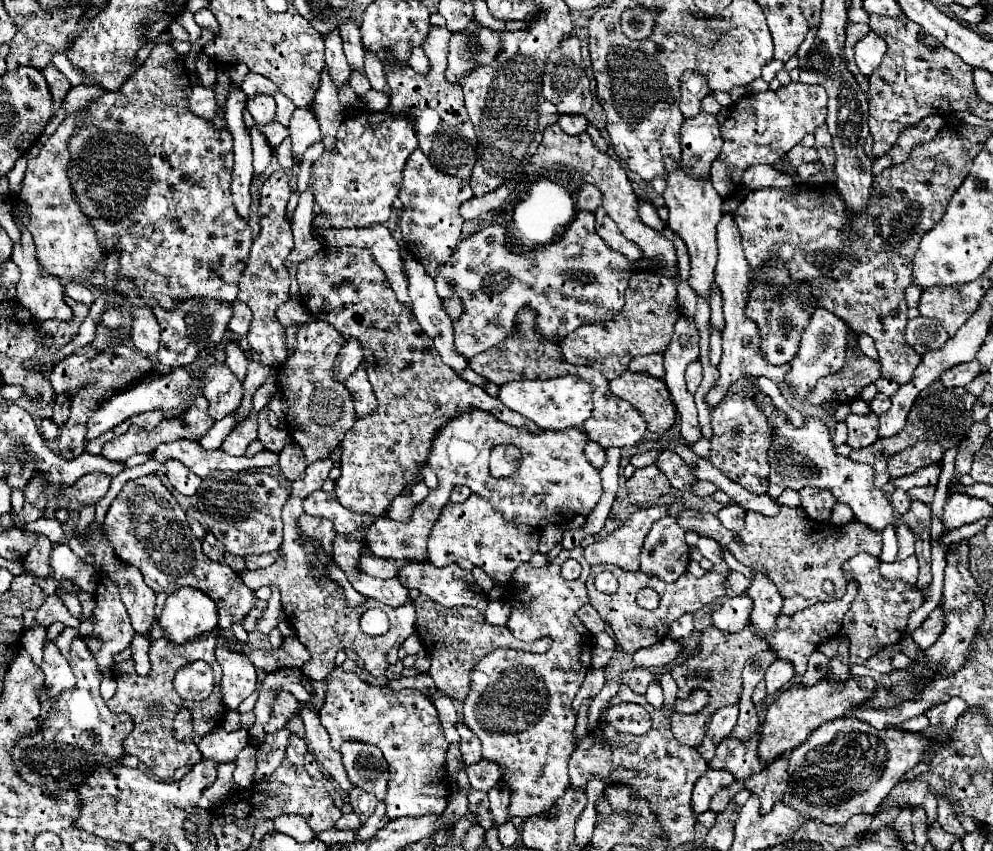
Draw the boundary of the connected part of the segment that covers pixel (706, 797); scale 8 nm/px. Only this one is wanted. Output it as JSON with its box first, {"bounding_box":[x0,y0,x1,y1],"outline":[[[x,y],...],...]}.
{"bounding_box":[692,768,734,812],"outline":[[[708,768],[704,776],[698,778],[692,790],[692,806],[694,812],[706,812],[710,808],[710,798],[718,792],[722,786],[730,786],[734,782],[734,776],[726,770],[712,770]]]}

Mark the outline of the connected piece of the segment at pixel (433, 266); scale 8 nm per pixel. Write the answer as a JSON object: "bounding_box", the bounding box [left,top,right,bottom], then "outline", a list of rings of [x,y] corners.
{"bounding_box":[398,148,472,278],"outline":[[[416,148],[404,166],[404,180],[402,180],[398,198],[404,204],[402,216],[400,216],[400,228],[402,228],[404,242],[408,246],[408,252],[418,262],[422,262],[426,272],[434,278],[438,266],[450,258],[450,254],[460,242],[464,220],[458,214],[458,208],[462,202],[472,198],[470,184],[456,176],[448,176],[440,172],[430,164],[426,154],[420,148]]]}

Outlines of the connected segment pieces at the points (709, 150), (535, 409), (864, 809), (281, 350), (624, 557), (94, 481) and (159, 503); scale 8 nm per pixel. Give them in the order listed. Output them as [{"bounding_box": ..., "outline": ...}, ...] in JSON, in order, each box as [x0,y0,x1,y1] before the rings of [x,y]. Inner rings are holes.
[{"bounding_box":[680,112,722,182],"outline":[[[700,112],[698,118],[686,118],[680,130],[680,144],[682,144],[682,170],[696,180],[704,180],[704,182],[710,180],[712,162],[718,158],[722,150],[722,134],[716,116]]]},{"bounding_box":[498,376,592,430],"outline":[[[562,376],[554,380],[520,380],[500,386],[498,398],[514,412],[532,420],[544,430],[564,430],[572,426],[582,426],[592,412],[592,390],[588,382],[578,376]]]},{"bounding_box":[784,698,966,824],"outline":[[[952,698],[950,702],[926,710],[930,724],[942,726],[938,744],[928,742],[922,734],[904,734],[896,728],[876,730],[854,716],[818,726],[818,730],[814,730],[814,734],[790,754],[790,782],[784,802],[790,802],[796,810],[802,810],[802,814],[810,814],[810,818],[818,818],[826,824],[848,822],[852,814],[876,814],[878,806],[904,774],[922,762],[928,750],[936,750],[950,738],[956,718],[964,710],[966,704],[960,704],[960,698]]]},{"bounding_box":[238,170,294,366],"outline":[[[276,170],[260,188],[260,234],[254,238],[250,248],[250,258],[246,264],[246,270],[240,278],[240,292],[238,300],[246,302],[252,310],[252,328],[248,332],[248,344],[254,352],[258,352],[262,364],[282,366],[282,362],[288,358],[288,346],[286,346],[286,328],[276,320],[276,310],[280,304],[290,300],[288,286],[290,286],[290,274],[286,268],[286,258],[294,248],[292,240],[292,228],[284,220],[286,204],[292,194],[290,190],[290,172]]]},{"bounding_box":[584,506,666,570],"outline":[[[662,506],[636,510],[618,530],[596,540],[584,550],[588,564],[616,564],[626,570],[638,570],[642,542],[650,526],[662,516],[666,516],[666,510]],[[656,510],[662,510],[662,512],[656,512]]]},{"bounding_box":[46,472,110,518],"outline":[[[94,472],[94,474],[84,474],[82,478],[78,478],[78,482],[74,486],[70,486],[66,490],[64,500],[58,502],[48,502],[46,506],[46,518],[52,516],[54,510],[58,508],[66,508],[66,510],[80,510],[82,504],[96,504],[110,488],[110,476]]]},{"bounding_box":[104,474,256,638],"outline":[[[148,474],[124,484],[106,514],[104,532],[110,536],[116,554],[124,562],[136,566],[154,592],[170,594],[182,586],[204,590],[218,606],[218,628],[224,636],[234,638],[232,624],[240,622],[240,618],[250,612],[256,596],[242,578],[230,570],[230,566],[222,566],[202,552],[200,540],[192,534],[186,512],[160,482],[158,474]]]}]

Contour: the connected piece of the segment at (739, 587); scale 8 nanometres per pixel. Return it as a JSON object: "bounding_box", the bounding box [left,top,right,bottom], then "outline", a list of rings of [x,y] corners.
{"bounding_box":[726,570,750,594],"outline":[[[728,570],[726,582],[728,582],[728,586],[730,586],[730,588],[732,588],[736,594],[742,594],[742,592],[746,592],[746,586],[750,586],[750,580],[748,580],[744,574],[740,574],[740,572],[734,572],[734,570]]]}

